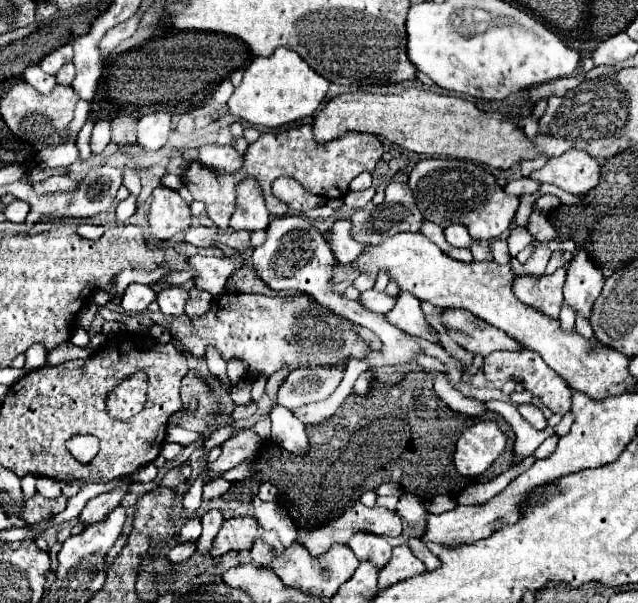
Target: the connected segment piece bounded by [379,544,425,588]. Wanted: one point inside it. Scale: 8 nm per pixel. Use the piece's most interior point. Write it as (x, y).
(403, 565)

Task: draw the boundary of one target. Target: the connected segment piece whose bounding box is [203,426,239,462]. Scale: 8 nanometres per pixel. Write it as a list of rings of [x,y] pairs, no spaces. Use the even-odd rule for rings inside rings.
[[[221,426],[221,428],[217,428],[217,430],[213,432],[213,436],[211,436],[209,440],[205,440],[205,456],[203,456],[203,462],[207,462],[207,454],[211,452],[213,446],[223,444],[225,440],[233,438],[233,436],[237,434],[237,430],[239,430],[239,428],[233,428],[233,426]]]

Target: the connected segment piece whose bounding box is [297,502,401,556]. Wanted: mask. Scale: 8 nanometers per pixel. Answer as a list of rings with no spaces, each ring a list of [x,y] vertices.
[[[355,502],[349,510],[343,512],[343,516],[339,516],[337,520],[329,522],[329,524],[323,524],[323,526],[315,526],[315,528],[305,528],[305,530],[299,530],[299,536],[297,540],[309,550],[311,556],[321,556],[325,554],[331,546],[335,544],[345,544],[349,542],[349,538],[357,532],[369,532],[369,534],[377,534],[377,536],[399,536],[401,532],[401,516],[393,510],[387,510],[387,508],[381,508],[381,506],[373,506],[373,508],[367,508],[363,506],[361,502]]]

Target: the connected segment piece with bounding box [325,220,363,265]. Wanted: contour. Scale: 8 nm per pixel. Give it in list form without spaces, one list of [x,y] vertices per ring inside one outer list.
[[[337,220],[333,222],[329,234],[325,234],[325,240],[329,242],[335,258],[339,260],[341,265],[349,265],[354,263],[361,253],[363,252],[363,246],[359,246],[353,238],[351,238],[351,232],[349,232],[349,220]]]

